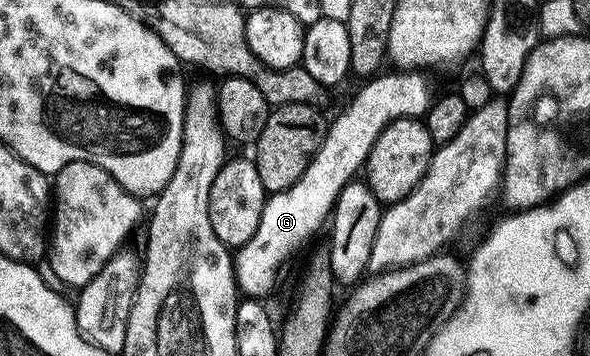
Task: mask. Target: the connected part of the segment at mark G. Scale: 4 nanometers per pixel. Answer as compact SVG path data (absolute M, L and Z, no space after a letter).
M416 71L393 72L371 76L363 84L367 85L347 103L346 110L335 121L329 122L324 139L308 163L304 175L300 175L300 179L296 179L296 183L292 183L292 187L283 193L267 196L256 235L252 235L248 243L237 246L233 254L234 277L238 281L239 290L247 298L266 299L273 291L282 264L297 249L304 248L310 236L325 221L327 224L340 191L344 191L344 187L359 176L360 170L370 158L376 139L390 126L390 122L401 117L425 118L432 94L426 90L426 83L421 78L423 76Z

